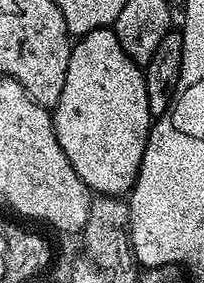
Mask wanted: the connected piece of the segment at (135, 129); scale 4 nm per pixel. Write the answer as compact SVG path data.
M112 28L96 29L73 41L71 59L67 63L67 79L63 79L63 95L59 95L59 103L51 116L63 155L71 159L75 175L79 175L88 189L107 197L121 197L132 190L141 170L145 145L149 142L151 114L142 66L129 58L123 47L119 47L119 39Z

